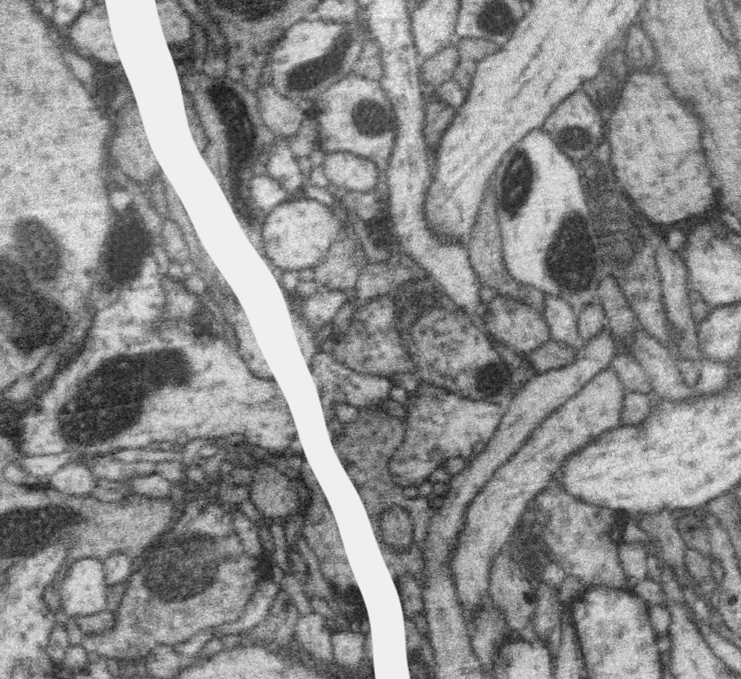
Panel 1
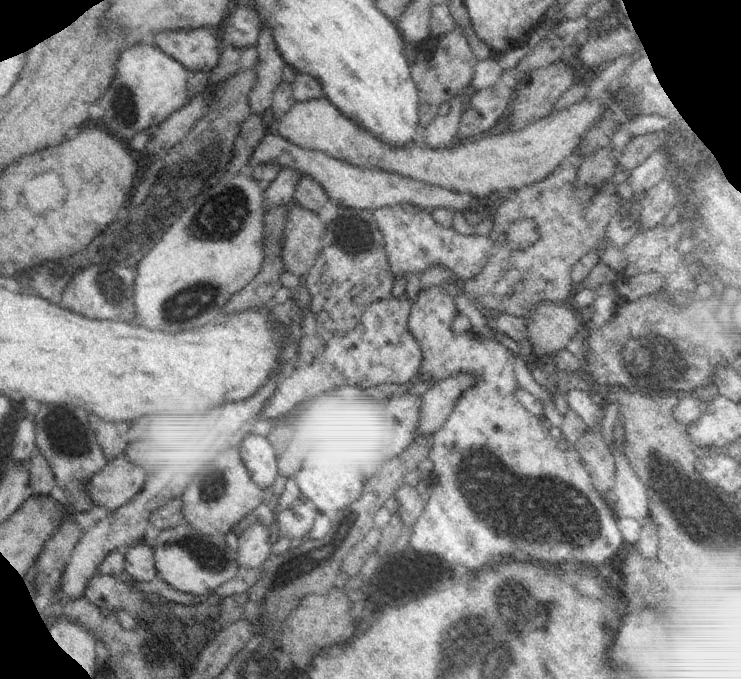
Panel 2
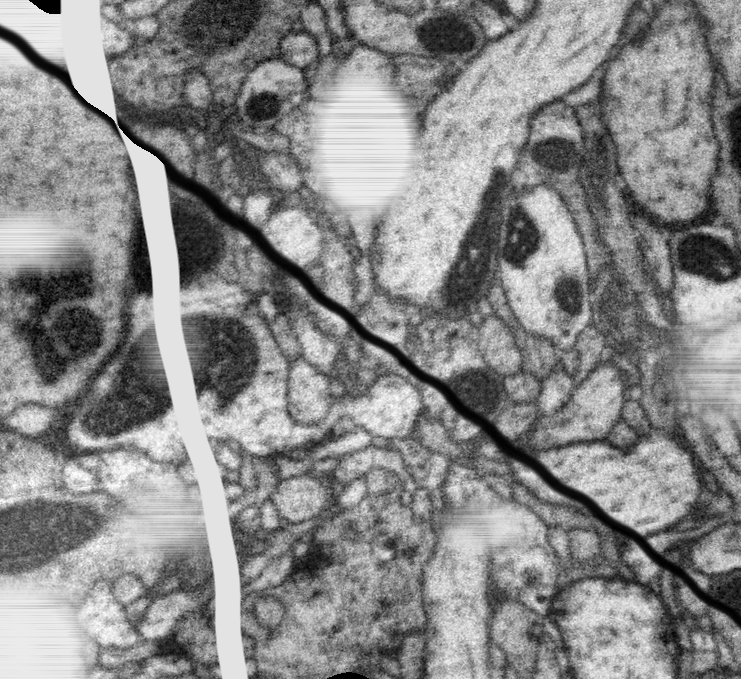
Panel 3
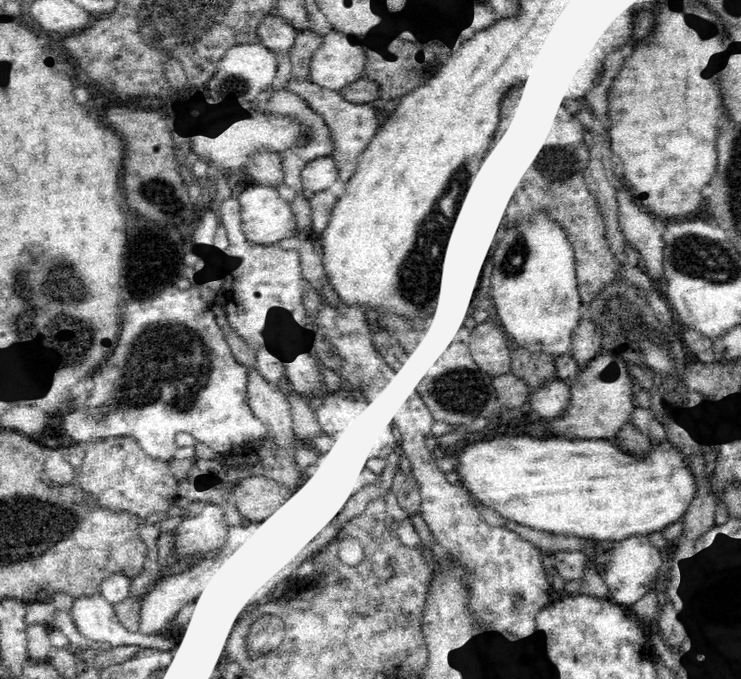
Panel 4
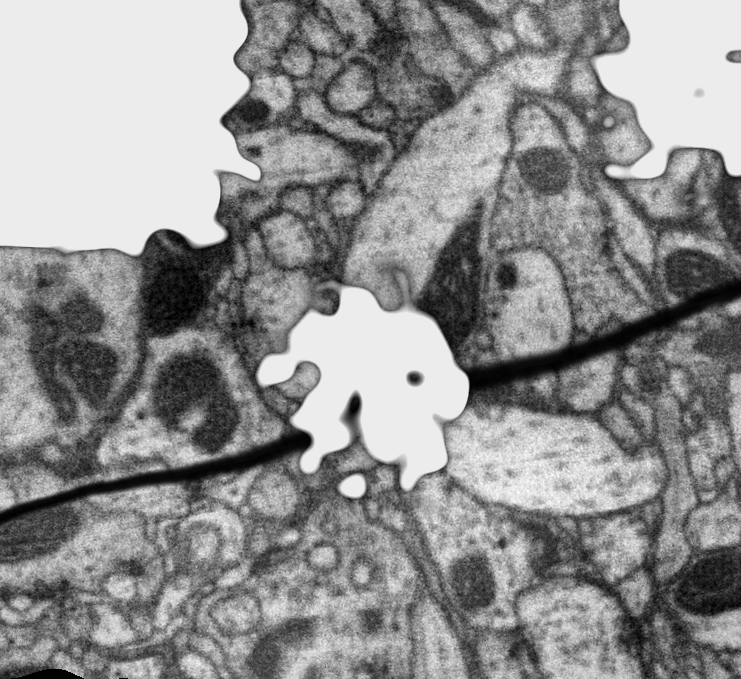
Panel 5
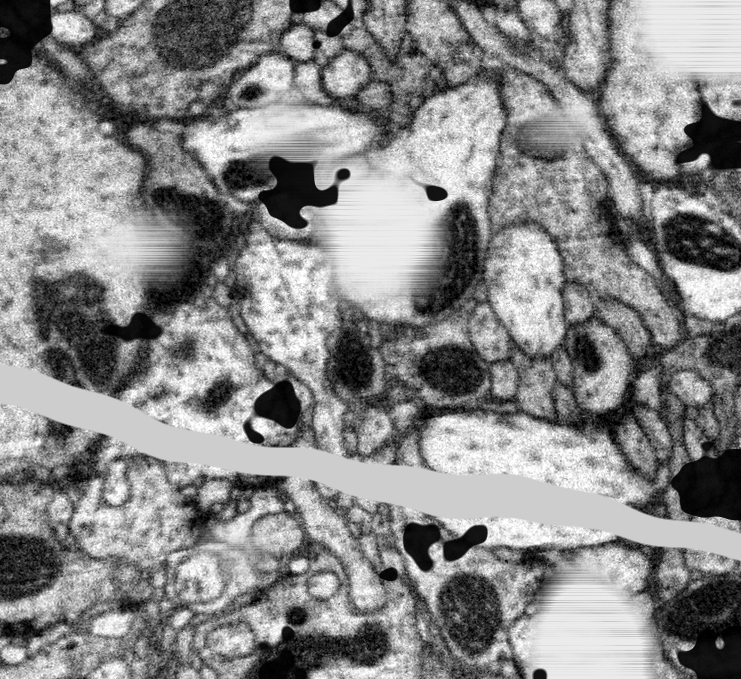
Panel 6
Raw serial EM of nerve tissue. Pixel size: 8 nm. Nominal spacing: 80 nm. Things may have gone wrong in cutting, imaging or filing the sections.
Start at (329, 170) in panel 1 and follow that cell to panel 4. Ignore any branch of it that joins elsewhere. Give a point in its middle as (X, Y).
(321, 175)

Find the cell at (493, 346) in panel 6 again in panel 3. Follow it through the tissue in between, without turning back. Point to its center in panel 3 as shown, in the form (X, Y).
(496, 342)

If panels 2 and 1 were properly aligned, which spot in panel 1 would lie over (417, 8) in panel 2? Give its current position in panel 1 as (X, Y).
(646, 548)

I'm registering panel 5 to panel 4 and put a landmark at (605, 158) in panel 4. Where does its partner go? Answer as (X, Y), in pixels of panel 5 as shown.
(594, 163)

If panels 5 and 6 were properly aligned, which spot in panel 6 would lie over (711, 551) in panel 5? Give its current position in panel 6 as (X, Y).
(712, 576)

